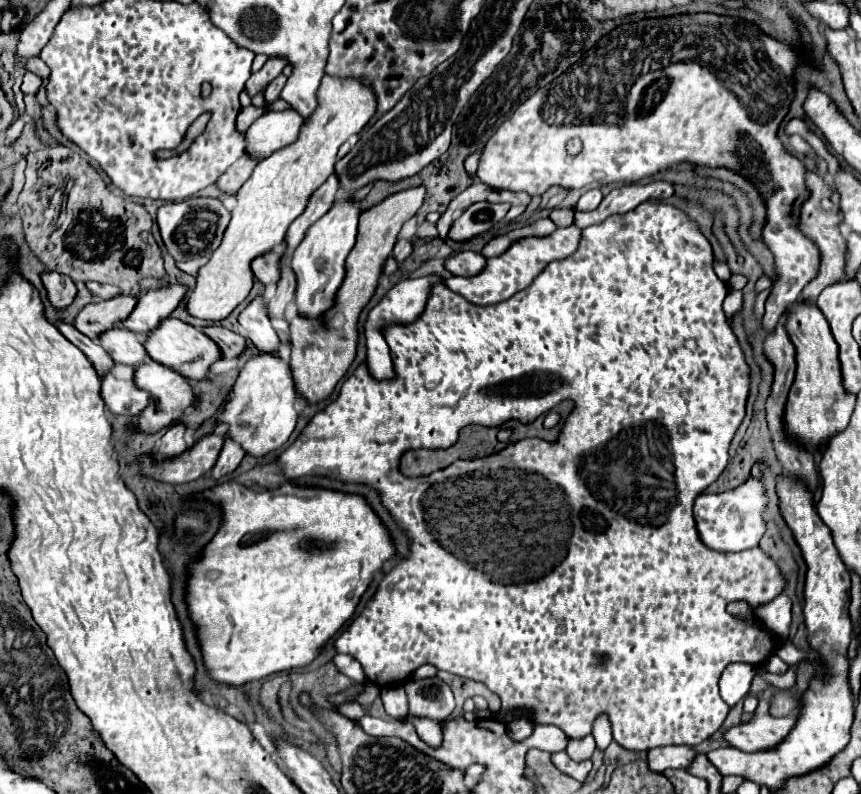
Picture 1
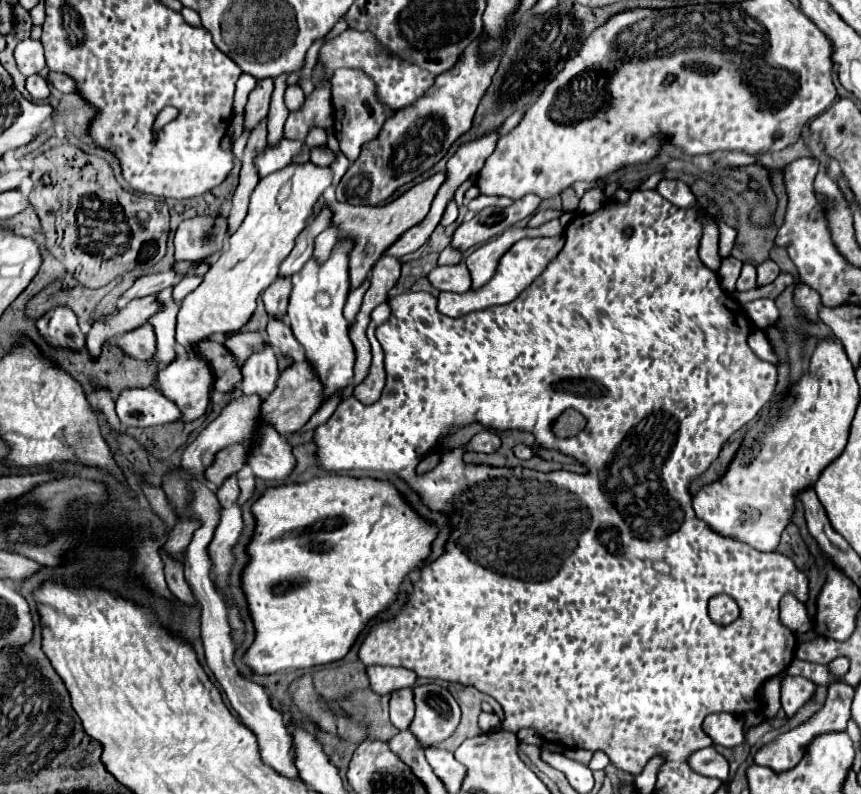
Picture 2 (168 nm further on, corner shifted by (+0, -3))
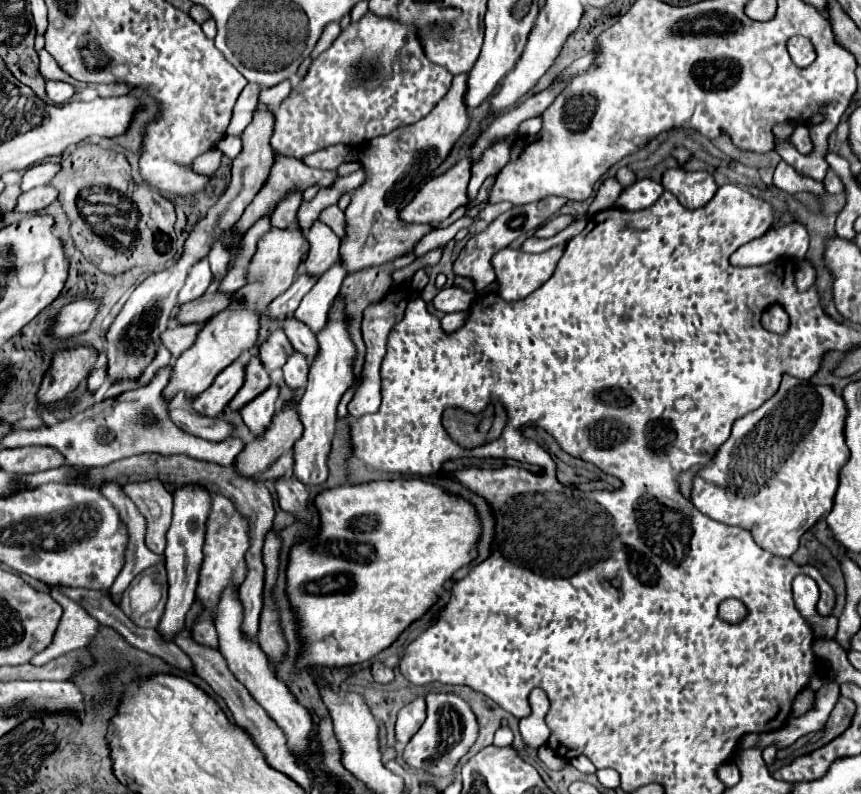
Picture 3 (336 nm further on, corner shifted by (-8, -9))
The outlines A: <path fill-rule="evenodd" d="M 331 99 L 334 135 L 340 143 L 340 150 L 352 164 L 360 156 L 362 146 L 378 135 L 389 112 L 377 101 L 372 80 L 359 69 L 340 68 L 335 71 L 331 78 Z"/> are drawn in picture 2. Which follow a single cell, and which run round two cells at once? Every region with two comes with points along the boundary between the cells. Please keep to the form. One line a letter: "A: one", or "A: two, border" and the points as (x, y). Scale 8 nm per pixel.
A: one

